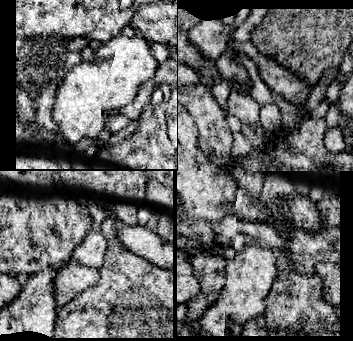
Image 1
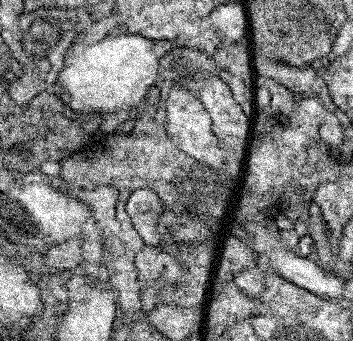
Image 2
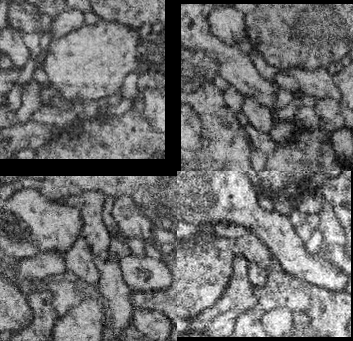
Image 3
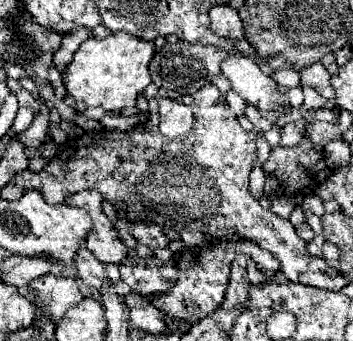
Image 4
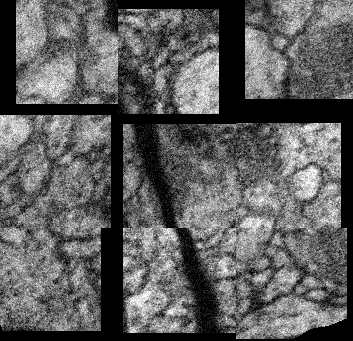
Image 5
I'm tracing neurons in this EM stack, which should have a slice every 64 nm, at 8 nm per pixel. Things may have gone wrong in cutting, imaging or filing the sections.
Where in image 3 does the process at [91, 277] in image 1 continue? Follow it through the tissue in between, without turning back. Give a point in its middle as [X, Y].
[219, 320]

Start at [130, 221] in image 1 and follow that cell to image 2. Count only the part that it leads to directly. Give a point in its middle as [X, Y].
[289, 238]

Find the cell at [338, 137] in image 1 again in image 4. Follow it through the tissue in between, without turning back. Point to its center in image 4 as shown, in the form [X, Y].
[337, 155]

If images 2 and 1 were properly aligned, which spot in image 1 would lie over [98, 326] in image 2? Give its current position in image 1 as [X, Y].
[257, 288]

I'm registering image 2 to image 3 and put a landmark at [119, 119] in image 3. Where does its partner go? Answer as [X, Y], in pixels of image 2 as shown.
[142, 132]

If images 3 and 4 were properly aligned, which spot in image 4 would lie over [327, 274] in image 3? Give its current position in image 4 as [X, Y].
[329, 279]

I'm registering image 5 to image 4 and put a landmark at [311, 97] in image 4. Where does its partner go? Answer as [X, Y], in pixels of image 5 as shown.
[261, 278]

